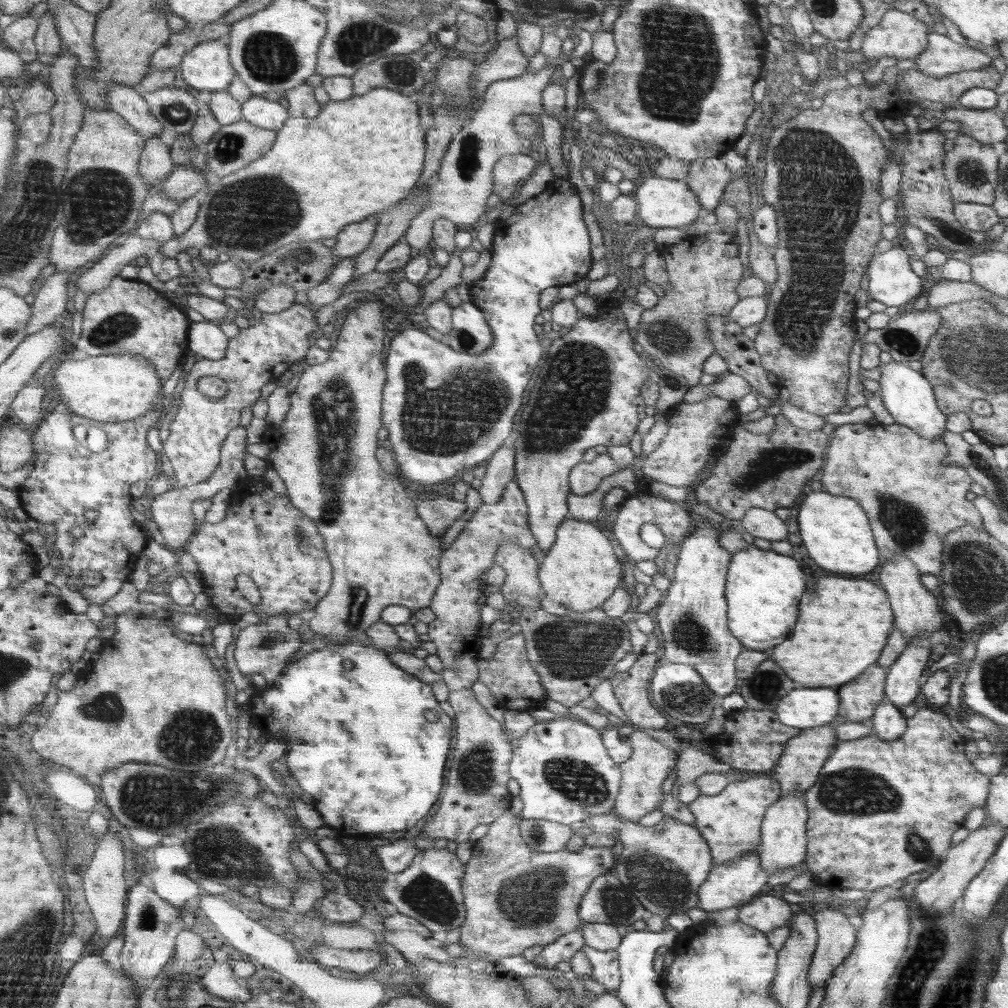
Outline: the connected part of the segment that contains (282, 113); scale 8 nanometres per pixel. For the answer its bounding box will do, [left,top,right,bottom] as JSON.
[241,95,289,131]

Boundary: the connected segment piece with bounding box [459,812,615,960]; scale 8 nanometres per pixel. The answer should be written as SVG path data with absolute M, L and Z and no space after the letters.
M510 812L499 817L488 826L487 834L473 843L471 858L466 863L462 894L465 894L468 916L465 924L459 927L460 942L467 947L469 953L479 958L498 960L521 955L536 945L545 947L558 937L576 931L580 926L578 910L584 893L615 861L612 856L594 854L596 849L585 846L578 851L566 848L550 853L534 851L522 838L517 816Z

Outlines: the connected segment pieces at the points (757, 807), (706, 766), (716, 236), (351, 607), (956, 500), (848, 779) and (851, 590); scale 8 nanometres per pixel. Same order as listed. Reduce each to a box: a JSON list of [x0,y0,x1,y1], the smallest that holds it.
[[688,775,780,865],[674,742,723,786],[635,201,744,387],[268,298,443,668],[819,423,983,579],[805,706,991,891],[772,576,895,688]]

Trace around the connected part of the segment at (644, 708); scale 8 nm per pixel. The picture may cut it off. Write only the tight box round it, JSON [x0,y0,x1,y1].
[610,652,666,730]

